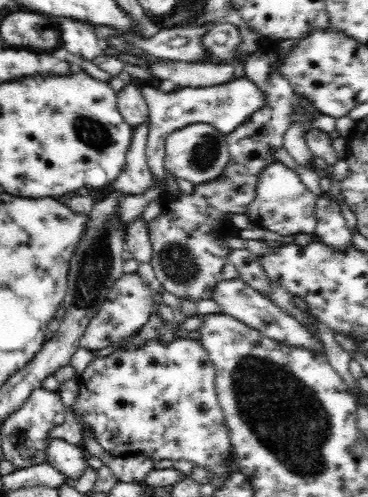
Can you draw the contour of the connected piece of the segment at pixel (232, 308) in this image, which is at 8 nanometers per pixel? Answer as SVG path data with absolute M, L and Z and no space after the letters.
M240 278L220 282L212 290L210 297L218 303L222 314L228 314L240 320L240 322L259 330L264 336L284 341L286 344L297 346L298 348L324 353L322 345L318 343L318 337L308 327L302 325L296 318L284 313L280 307L275 306L266 296L246 285Z

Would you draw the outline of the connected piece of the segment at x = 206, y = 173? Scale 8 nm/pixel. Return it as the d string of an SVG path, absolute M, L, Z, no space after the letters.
M208 123L187 124L174 130L166 138L164 152L167 173L176 179L184 178L194 185L220 178L230 160L227 135Z

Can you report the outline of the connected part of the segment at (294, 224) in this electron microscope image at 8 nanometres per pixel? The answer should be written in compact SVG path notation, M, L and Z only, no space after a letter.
M272 161L259 174L255 197L253 202L248 204L246 214L254 226L266 228L282 236L294 235L298 232L312 235L317 224L315 212L319 201L320 197L314 195L302 183L294 169L290 169L281 161Z

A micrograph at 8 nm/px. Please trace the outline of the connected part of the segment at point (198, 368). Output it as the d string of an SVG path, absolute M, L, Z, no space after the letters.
M177 338L169 343L161 343L160 339L152 339L144 346L131 351L115 351L108 356L96 357L89 362L88 367L78 376L80 388L76 395L76 401L72 406L76 420L81 426L87 426L98 444L108 451L113 457L147 456L152 460L191 460L196 466L202 466L214 476L226 480L234 471L240 471L237 456L233 452L233 446L225 425L224 413L218 402L216 392L216 369L209 359L206 349L200 339Z

